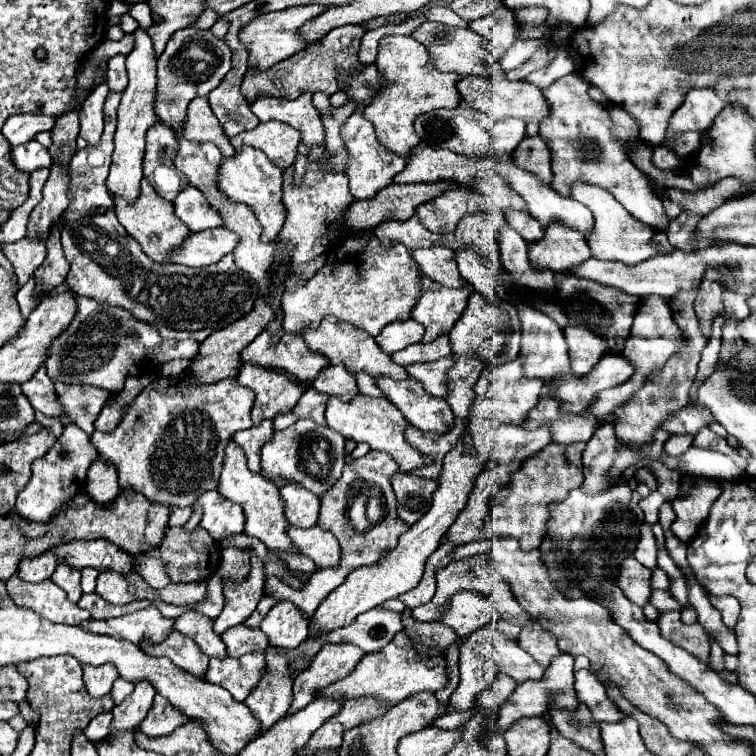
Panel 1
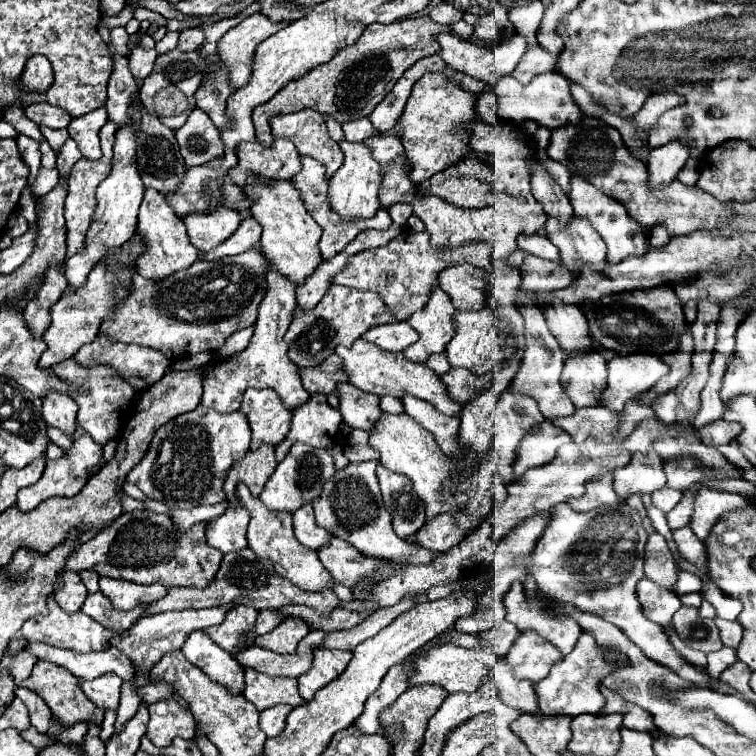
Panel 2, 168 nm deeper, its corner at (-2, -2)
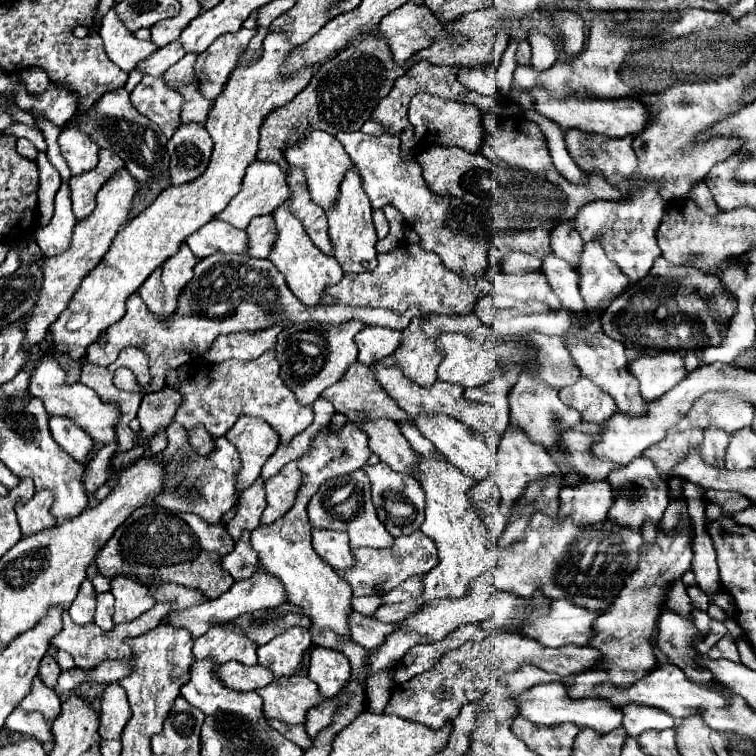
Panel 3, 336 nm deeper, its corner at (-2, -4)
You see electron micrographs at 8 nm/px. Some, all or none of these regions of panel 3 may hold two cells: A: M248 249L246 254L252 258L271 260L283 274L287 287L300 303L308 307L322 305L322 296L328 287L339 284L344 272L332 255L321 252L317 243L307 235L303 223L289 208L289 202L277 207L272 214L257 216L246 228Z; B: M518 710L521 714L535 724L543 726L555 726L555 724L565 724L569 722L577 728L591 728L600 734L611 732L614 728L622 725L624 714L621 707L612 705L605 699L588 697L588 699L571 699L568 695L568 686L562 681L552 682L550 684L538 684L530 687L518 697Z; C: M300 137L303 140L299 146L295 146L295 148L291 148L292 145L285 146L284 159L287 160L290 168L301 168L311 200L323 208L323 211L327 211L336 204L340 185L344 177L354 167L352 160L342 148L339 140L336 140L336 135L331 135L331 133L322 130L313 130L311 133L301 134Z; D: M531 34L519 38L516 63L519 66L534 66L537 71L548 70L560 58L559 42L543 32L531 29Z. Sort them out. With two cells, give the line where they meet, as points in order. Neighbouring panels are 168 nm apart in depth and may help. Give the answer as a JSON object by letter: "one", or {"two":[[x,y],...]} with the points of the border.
{"A":{"two":[[272,214],[275,238],[268,258]]},"B":"one","C":"one","D":{"two":[[526,36],[531,47],[531,64]]}}

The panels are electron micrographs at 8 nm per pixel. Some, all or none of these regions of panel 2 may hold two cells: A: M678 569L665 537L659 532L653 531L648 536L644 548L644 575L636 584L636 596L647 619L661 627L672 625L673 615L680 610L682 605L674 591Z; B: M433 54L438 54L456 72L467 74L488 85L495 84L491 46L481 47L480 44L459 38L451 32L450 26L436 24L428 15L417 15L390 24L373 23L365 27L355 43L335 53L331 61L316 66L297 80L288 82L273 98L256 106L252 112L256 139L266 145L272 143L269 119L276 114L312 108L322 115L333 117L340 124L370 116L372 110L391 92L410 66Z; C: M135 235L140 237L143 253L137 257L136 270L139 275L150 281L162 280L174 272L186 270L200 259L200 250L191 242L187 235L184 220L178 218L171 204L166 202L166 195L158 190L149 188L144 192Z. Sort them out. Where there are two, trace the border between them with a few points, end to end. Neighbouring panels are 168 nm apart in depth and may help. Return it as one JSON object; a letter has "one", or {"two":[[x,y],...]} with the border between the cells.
{"A":{"two":[[644,575],[656,584],[673,591]]},"B":{"two":[[450,32],[442,30],[436,36],[439,47],[438,53]]},"C":"one"}

